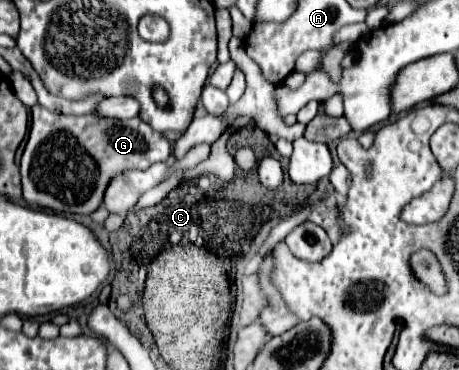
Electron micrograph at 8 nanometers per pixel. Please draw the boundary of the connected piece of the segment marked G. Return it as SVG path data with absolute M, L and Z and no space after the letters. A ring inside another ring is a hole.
M33 105L31 117L33 117L31 133L21 157L23 197L29 203L53 209L57 213L79 213L79 215L93 213L103 203L105 189L109 187L113 177L123 175L131 169L143 171L157 161L167 161L167 157L173 151L171 141L163 133L157 133L151 125L141 121L139 117L127 119L127 121L97 117L95 113L75 117L75 115L53 113L41 105Z

